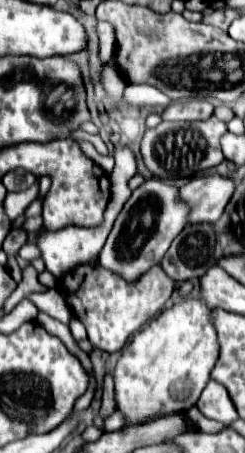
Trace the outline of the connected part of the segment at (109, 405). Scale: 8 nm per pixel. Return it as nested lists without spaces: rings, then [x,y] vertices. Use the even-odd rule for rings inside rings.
[[[108,375],[108,377],[104,379],[104,395],[102,395],[100,415],[106,419],[106,417],[110,417],[114,411],[118,411],[118,407],[116,407],[116,397],[114,397],[114,383],[112,383],[112,377]]]

